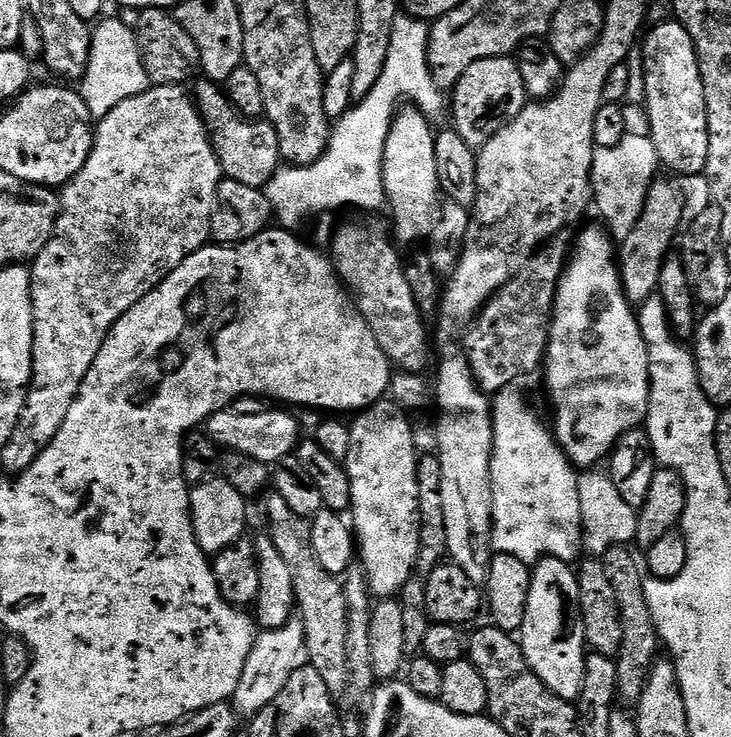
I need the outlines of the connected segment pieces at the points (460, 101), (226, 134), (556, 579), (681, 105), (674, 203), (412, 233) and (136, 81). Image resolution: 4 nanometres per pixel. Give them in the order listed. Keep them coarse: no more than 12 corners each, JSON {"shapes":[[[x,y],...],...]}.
{"shapes":[[[512,56],[482,58],[450,92],[450,117],[480,149],[530,97]],[[217,81],[196,109],[221,173],[267,189],[282,167],[267,119],[242,115]],[[572,564],[534,565],[518,643],[563,700],[586,645]],[[679,22],[642,40],[657,158],[701,175],[710,150],[698,54]],[[679,187],[648,188],[641,217],[618,248],[633,306],[659,289],[685,220]],[[404,106],[382,182],[401,245],[427,241],[442,193],[436,132]],[[101,19],[78,84],[93,118],[150,87],[133,25]]]}

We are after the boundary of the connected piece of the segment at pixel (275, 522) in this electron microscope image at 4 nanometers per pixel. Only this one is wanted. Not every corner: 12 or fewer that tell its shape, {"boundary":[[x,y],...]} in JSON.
{"boundary":[[282,494],[254,520],[290,569],[307,663],[346,689],[343,583],[314,554],[311,519]]}

